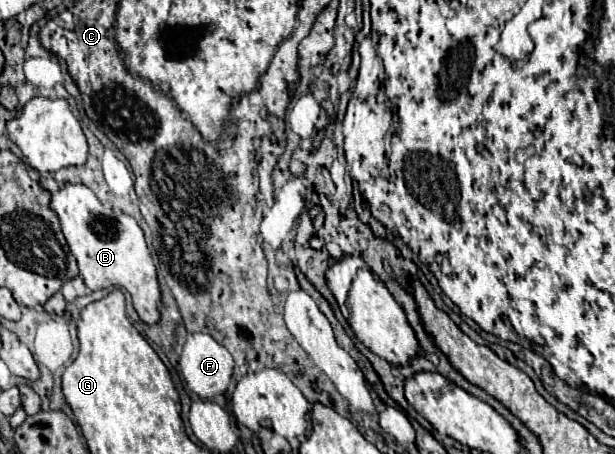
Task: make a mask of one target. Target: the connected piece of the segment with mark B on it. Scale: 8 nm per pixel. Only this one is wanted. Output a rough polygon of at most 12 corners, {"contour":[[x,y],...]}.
{"contour":[[84,184],[52,210],[90,290],[126,288],[142,322],[160,322],[144,232]]}

